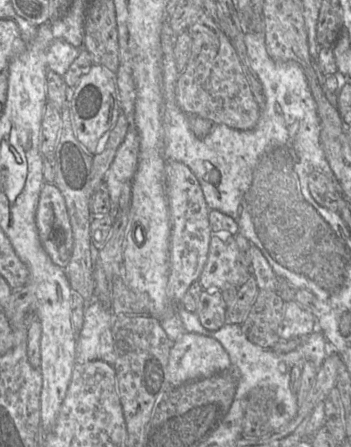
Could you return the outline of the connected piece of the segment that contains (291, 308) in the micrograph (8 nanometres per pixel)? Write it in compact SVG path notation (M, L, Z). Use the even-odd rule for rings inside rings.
M295 299L285 301L283 320L279 327L280 340L306 337L316 328L316 319L310 310Z

